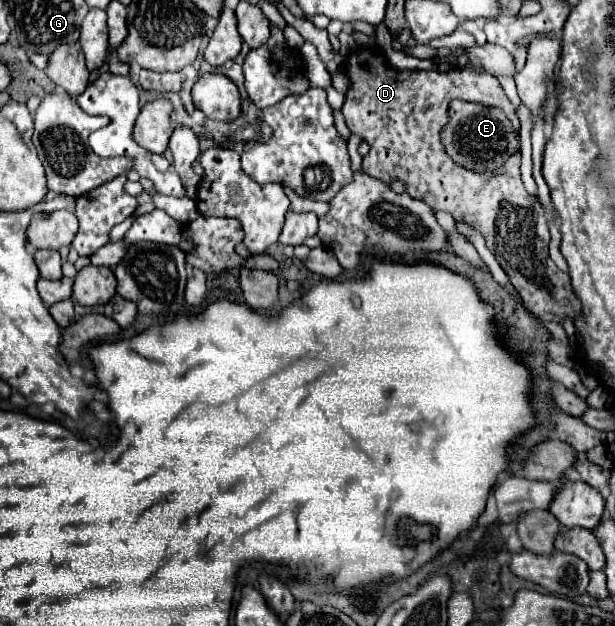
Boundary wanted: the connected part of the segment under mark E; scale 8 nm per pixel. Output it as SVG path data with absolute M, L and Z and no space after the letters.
M452 100L450 104L450 122L442 130L442 142L456 164L476 172L498 170L518 148L518 140L512 134L512 124L502 110L462 100Z

